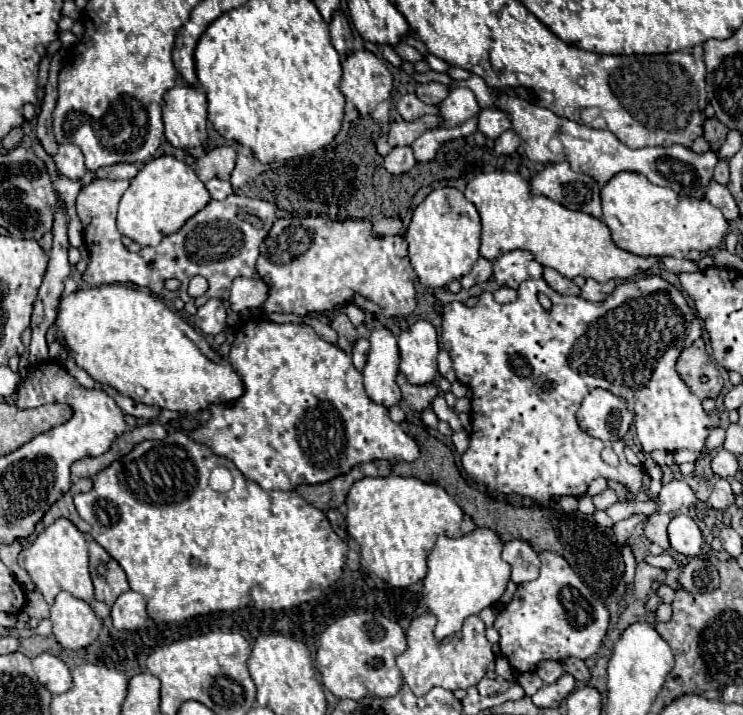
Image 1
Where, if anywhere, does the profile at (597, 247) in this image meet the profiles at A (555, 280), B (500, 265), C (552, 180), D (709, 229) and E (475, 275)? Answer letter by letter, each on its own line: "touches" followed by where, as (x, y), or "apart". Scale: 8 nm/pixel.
A: touches (557, 271)
B: touches (524, 250)
C: touches (560, 203)
D: touches (625, 249)
E: touches (487, 259)

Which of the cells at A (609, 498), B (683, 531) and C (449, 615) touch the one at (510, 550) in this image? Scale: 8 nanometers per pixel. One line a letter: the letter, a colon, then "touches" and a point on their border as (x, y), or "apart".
A: apart
B: apart
C: touches (505, 561)

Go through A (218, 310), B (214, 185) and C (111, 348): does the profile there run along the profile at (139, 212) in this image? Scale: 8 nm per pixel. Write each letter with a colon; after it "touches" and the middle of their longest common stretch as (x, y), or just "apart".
A: apart
B: touches (207, 190)
C: apart

